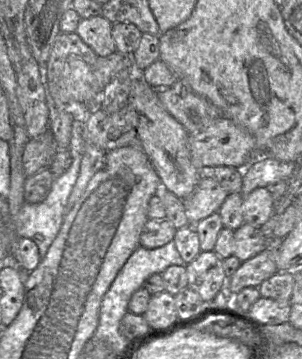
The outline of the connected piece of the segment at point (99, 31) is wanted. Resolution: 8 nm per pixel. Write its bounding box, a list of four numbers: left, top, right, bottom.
[76,16,117,57]

